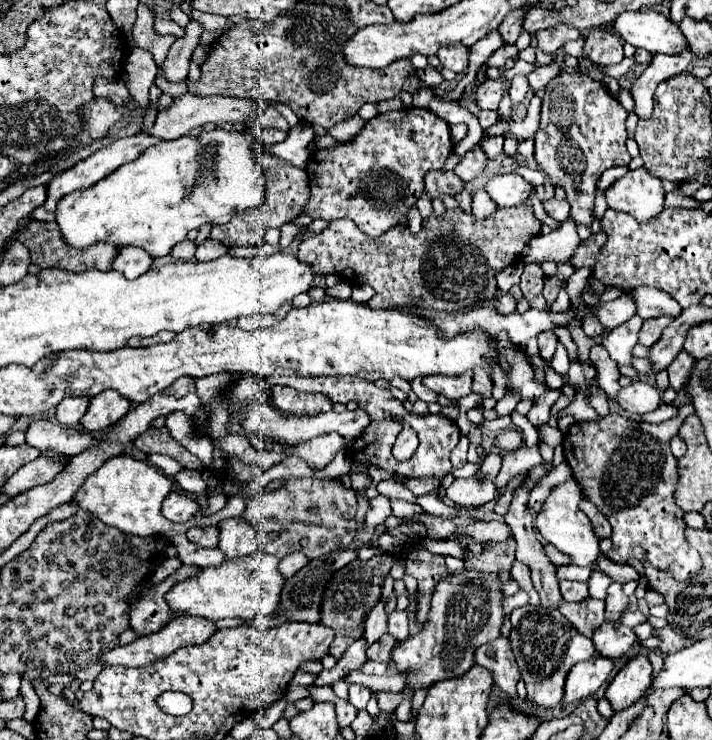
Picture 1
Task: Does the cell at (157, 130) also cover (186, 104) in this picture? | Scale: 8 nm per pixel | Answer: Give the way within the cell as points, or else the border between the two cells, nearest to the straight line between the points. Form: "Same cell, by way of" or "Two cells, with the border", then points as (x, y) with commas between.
Same cell, by way of (172, 118)

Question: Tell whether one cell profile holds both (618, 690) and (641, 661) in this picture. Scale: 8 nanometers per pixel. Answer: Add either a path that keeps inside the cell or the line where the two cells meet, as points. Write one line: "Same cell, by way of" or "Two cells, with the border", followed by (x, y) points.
Same cell, by way of (628, 677)

